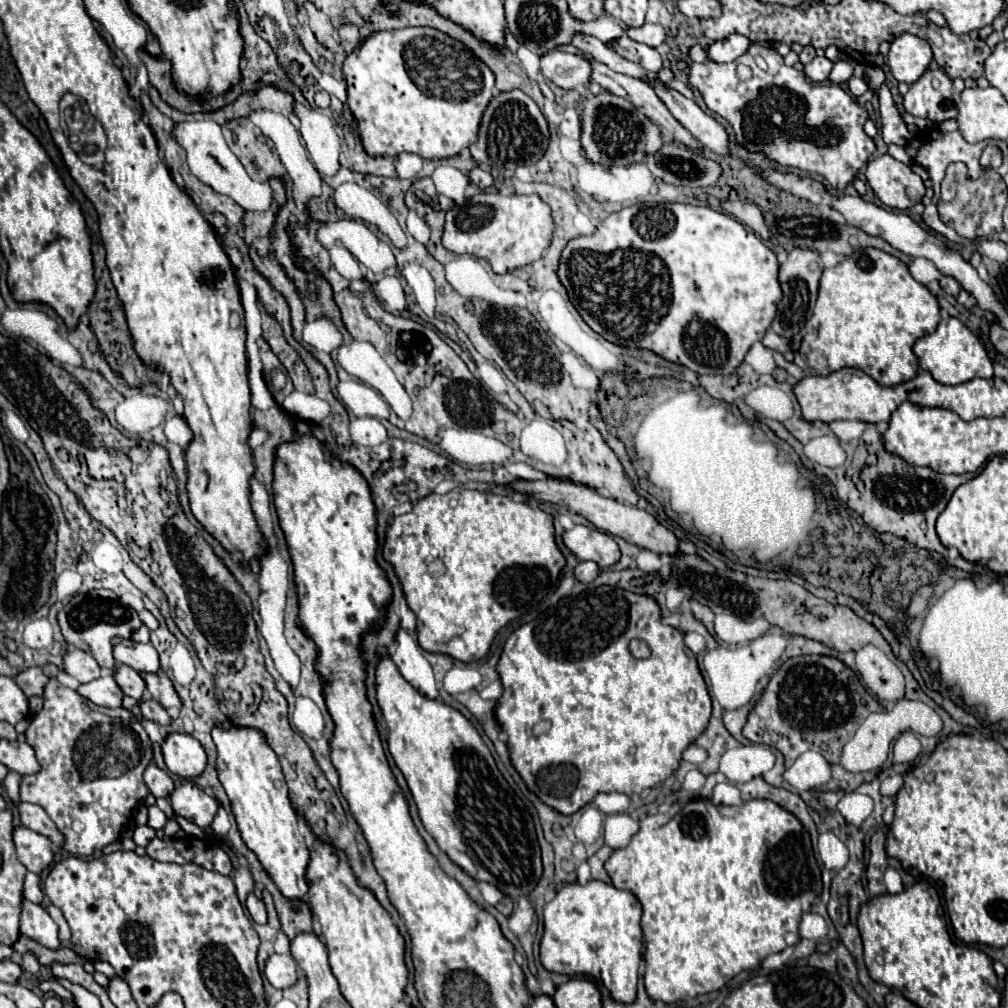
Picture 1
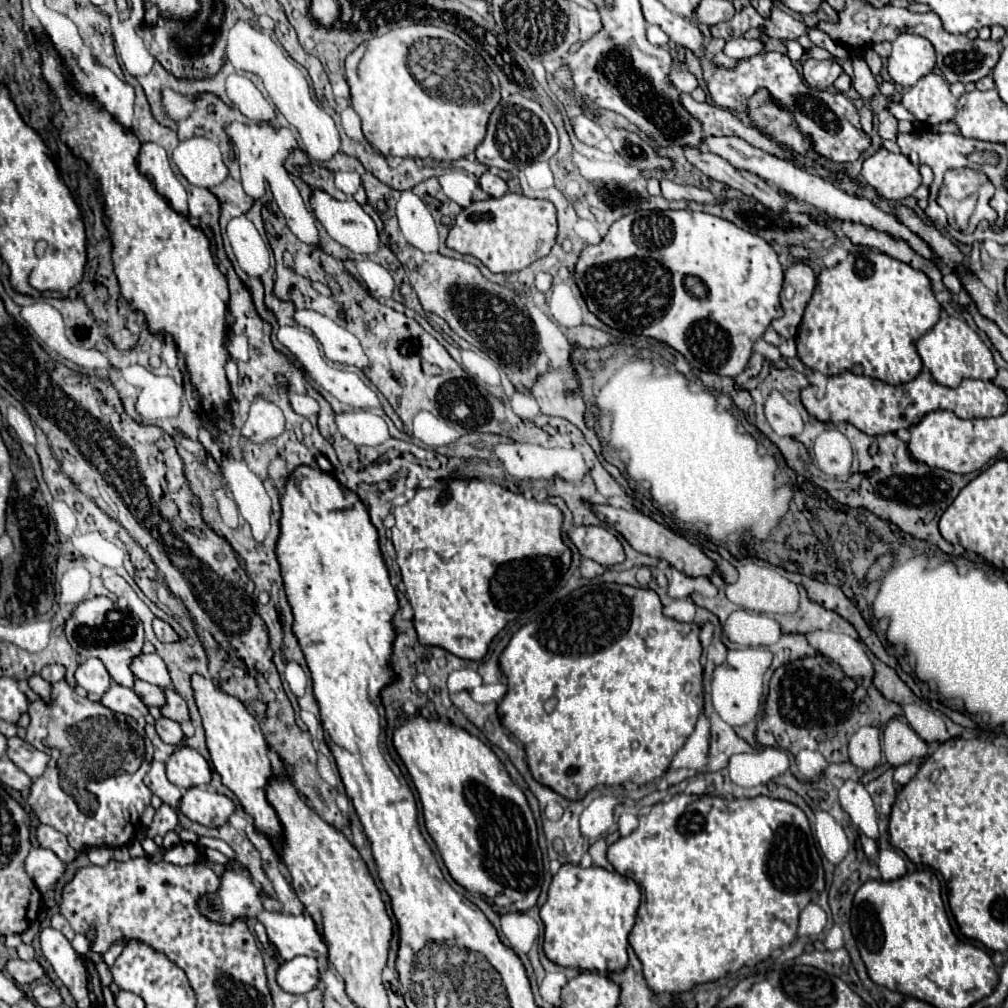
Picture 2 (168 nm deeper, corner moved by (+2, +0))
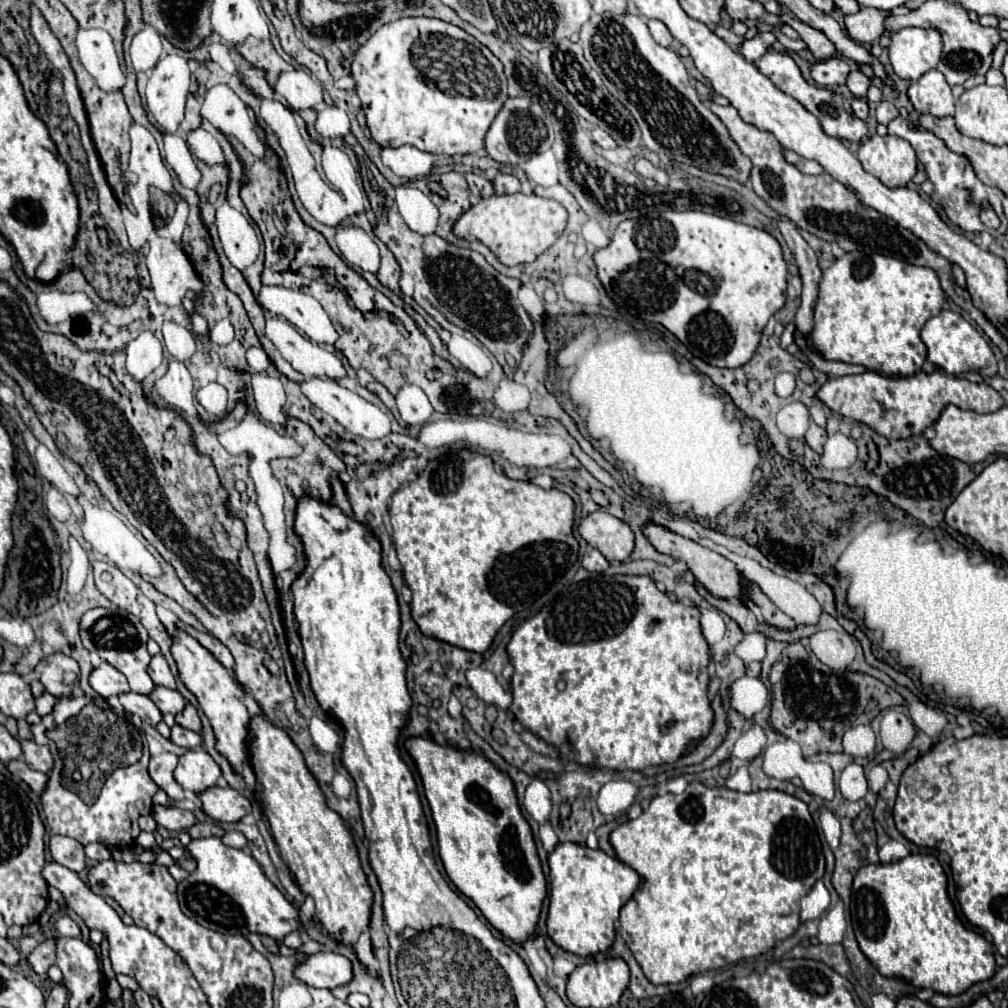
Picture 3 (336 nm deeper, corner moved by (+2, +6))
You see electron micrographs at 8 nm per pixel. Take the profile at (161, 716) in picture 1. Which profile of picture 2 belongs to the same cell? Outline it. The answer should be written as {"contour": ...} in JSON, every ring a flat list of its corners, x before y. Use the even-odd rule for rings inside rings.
{"contour":[[166,717,156,721,156,731,164,743,170,743,174,747,178,747,184,741,182,727,176,721,166,721]]}

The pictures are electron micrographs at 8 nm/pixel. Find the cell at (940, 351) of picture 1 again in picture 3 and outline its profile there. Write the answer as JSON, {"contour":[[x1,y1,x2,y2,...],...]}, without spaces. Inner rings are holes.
{"contour":[[944,309,936,317,928,319,922,327,922,341,928,349,928,361,948,375,960,375,966,371,978,371,984,377,996,375,996,357,988,341,960,313]]}

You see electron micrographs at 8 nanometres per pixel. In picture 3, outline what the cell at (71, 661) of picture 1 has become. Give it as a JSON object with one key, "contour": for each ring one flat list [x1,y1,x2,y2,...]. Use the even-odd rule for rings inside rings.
{"contour":[[102,663,102,665,94,667,88,681,90,681,90,687,96,693,100,693,102,697,110,697,110,695,118,695,118,693,128,691,126,677,108,663]]}

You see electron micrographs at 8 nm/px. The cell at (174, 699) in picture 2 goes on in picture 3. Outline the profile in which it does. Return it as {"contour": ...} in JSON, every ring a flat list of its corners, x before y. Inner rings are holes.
{"contour":[[186,703,186,709,176,715,176,723,186,727,186,729,190,729,190,731,196,731,196,733,200,733,200,727,202,727,196,707,190,705,190,703]]}

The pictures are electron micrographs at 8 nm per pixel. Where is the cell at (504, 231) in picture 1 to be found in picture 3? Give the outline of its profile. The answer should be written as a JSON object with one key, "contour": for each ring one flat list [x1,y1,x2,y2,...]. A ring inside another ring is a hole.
{"contour":[[492,195,482,199,478,205,472,205,462,217,454,223,454,235,462,239,478,239,482,241,504,265,520,265,532,263,538,255,542,255,554,241,562,235,566,227,566,209,546,197,538,195]]}

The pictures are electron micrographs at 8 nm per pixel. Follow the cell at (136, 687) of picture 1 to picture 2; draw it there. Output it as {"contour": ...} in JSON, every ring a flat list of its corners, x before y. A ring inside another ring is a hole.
{"contour":[[138,679,134,685,134,691,148,707,164,707,166,705,166,695,156,685,150,685,150,683]]}

